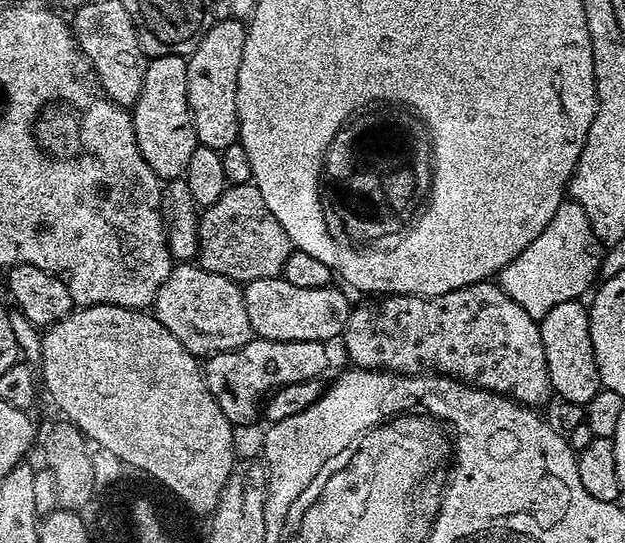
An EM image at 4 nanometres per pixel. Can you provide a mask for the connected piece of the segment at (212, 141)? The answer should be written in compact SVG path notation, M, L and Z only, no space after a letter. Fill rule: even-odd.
M232 16L214 21L187 58L187 96L193 127L198 143L212 150L223 151L239 138L237 85L246 29L244 21Z

